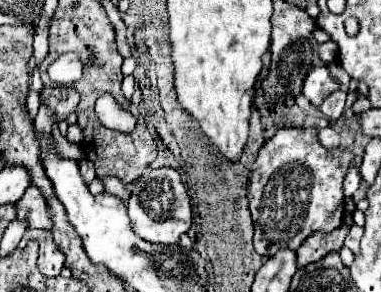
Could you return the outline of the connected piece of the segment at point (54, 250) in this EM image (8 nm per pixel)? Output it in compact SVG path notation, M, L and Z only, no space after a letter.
M30 228L24 238L20 240L18 248L24 248L28 240L38 240L40 242L40 258L38 266L44 276L60 276L60 270L64 266L64 254L58 250L58 246L52 240L52 234L46 230L34 230Z

